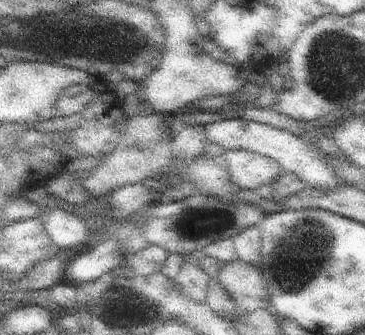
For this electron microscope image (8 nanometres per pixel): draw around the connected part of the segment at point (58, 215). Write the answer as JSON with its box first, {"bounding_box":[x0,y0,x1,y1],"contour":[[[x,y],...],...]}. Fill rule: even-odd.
{"bounding_box":[43,206,89,250],"contour":[[[55,206],[47,214],[43,226],[51,240],[60,250],[69,250],[79,244],[88,244],[89,228],[86,222],[65,209],[65,206]]]}

